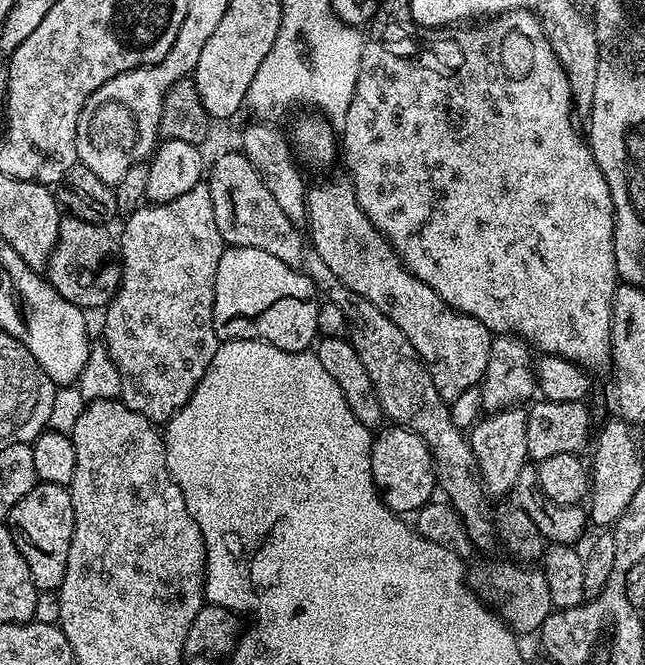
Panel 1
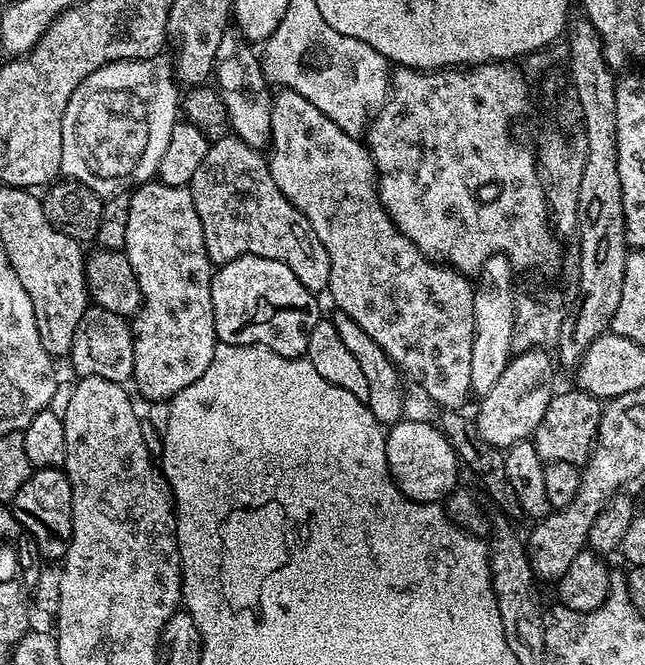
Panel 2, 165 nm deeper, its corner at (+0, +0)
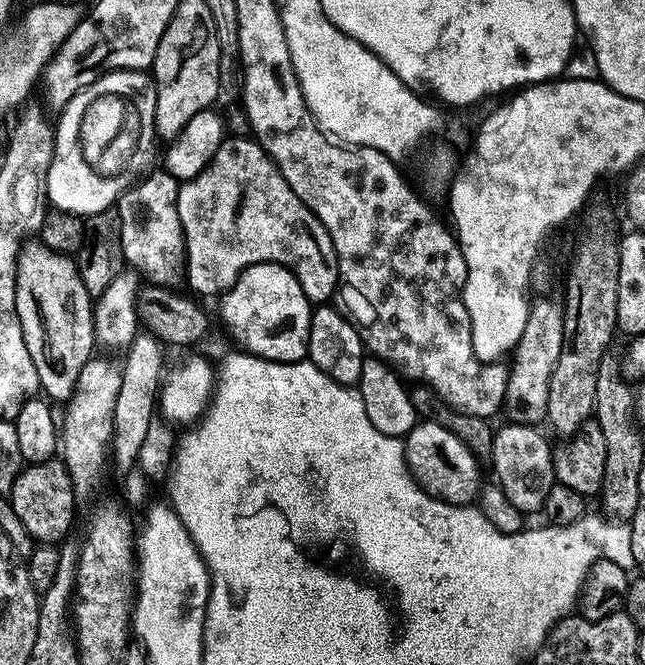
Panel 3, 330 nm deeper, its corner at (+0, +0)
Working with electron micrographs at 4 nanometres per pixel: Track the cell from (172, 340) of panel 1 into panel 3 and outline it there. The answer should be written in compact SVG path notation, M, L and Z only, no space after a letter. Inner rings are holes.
M152 170L147 173L135 186L128 189L118 201L118 211L122 222L122 250L125 261L141 277L147 278L151 283L161 286L175 285L175 280L185 275L186 251L184 249L184 230L178 216L178 194L180 189L178 181L163 170Z

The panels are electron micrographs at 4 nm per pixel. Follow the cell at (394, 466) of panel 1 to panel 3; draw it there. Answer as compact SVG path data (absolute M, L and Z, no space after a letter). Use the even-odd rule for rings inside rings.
M435 420L416 423L407 436L403 437L404 457L408 470L416 483L434 498L448 504L471 505L477 499L482 487L480 468L476 456L450 430L446 430Z

